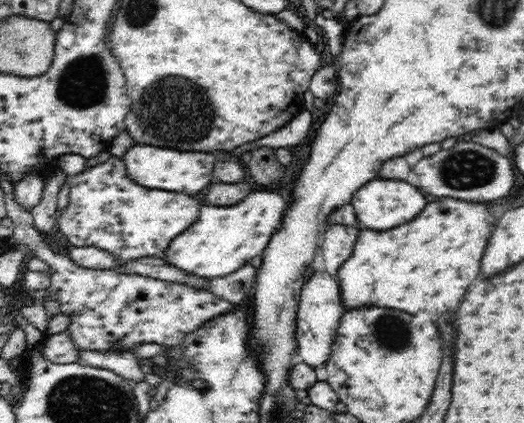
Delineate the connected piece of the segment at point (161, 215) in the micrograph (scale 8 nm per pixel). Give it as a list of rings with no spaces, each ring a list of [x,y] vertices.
[[[111,155],[106,162],[87,167],[80,174],[67,175],[70,184],[69,200],[66,208],[60,210],[56,218],[58,230],[73,247],[96,247],[110,251],[120,263],[120,271],[125,271],[130,261],[144,258],[165,258],[169,244],[182,234],[199,217],[202,202],[182,192],[168,192],[162,189],[146,188],[129,177],[122,158]]]

